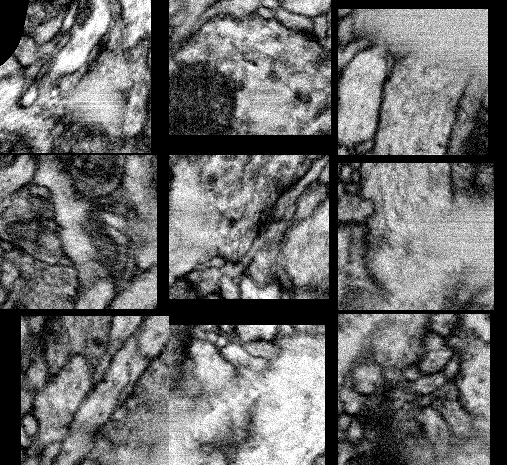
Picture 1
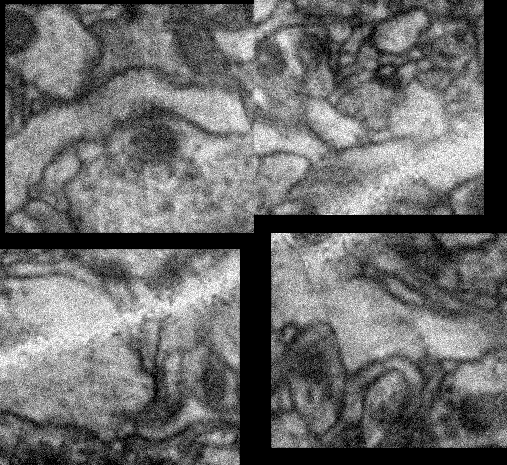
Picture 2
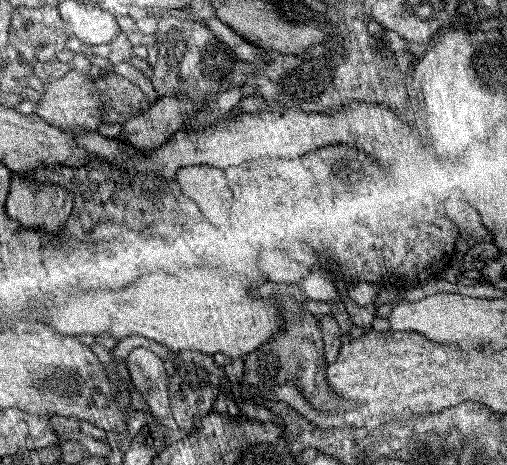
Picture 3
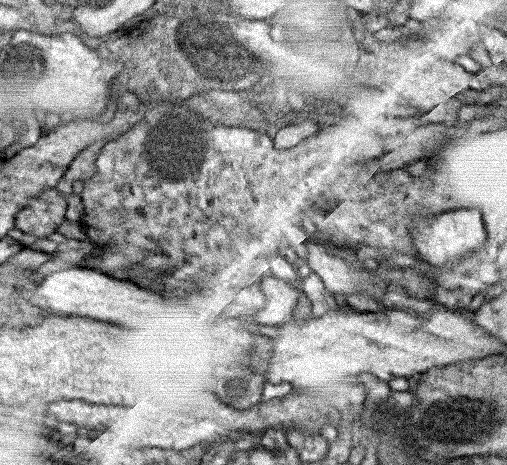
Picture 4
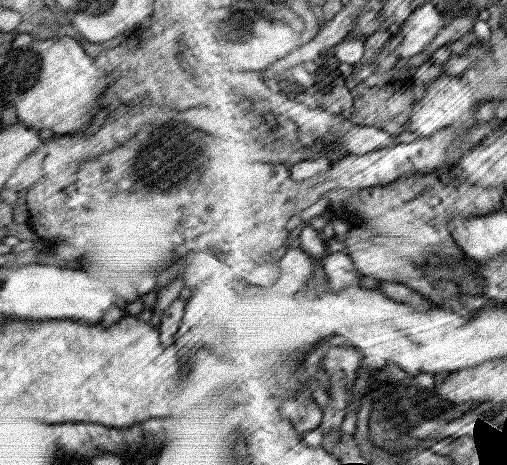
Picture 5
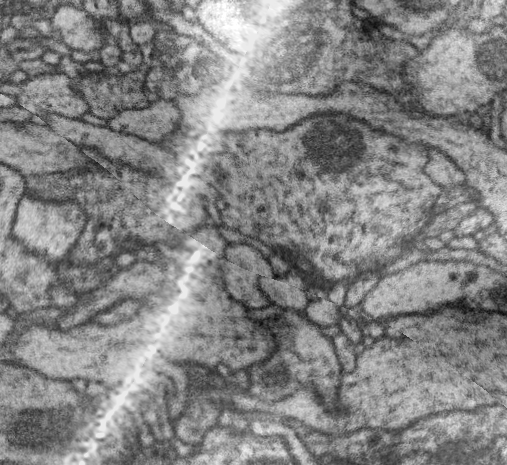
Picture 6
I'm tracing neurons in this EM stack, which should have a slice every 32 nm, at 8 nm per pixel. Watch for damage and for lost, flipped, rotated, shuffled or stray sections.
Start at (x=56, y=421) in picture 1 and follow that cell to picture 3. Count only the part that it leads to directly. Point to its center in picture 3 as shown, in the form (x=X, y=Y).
(x=76, y=104)

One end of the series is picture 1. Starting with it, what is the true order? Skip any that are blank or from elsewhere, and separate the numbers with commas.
1, 4, 5, 6, 2, 3

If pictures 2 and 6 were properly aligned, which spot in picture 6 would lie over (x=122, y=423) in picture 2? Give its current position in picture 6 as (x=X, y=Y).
(x=379, y=416)

